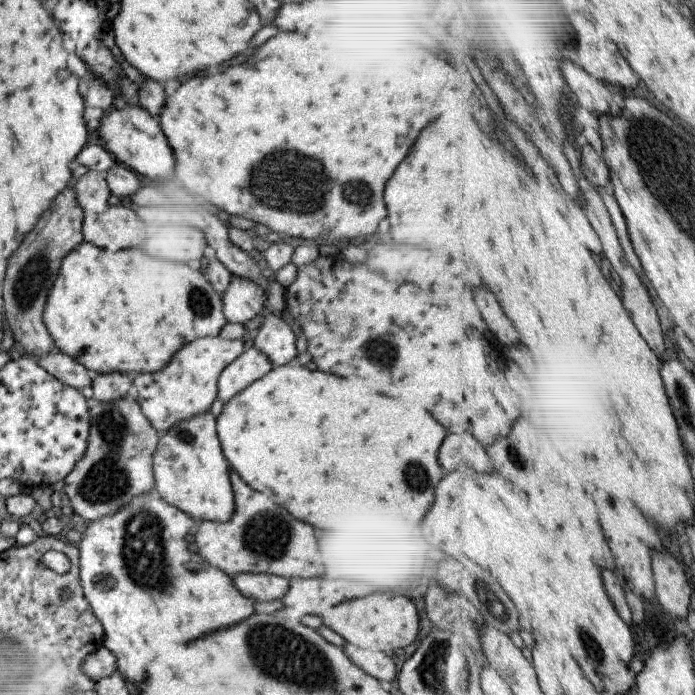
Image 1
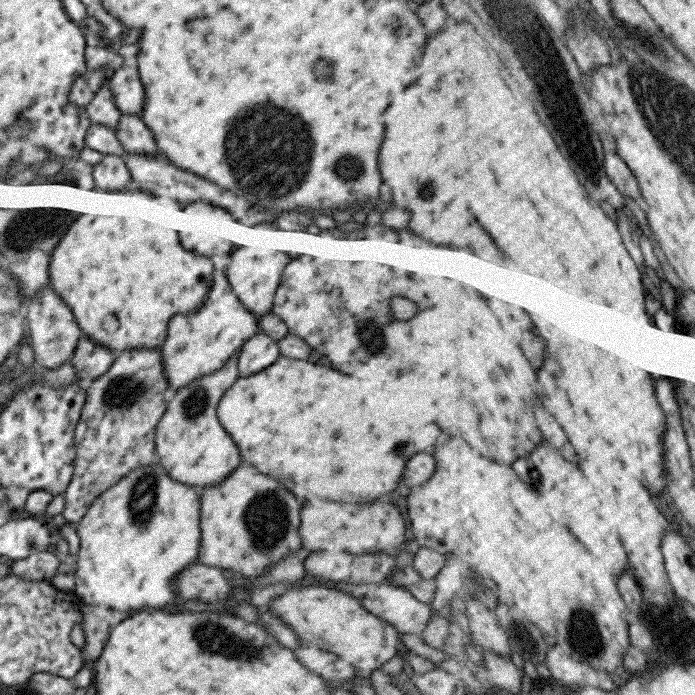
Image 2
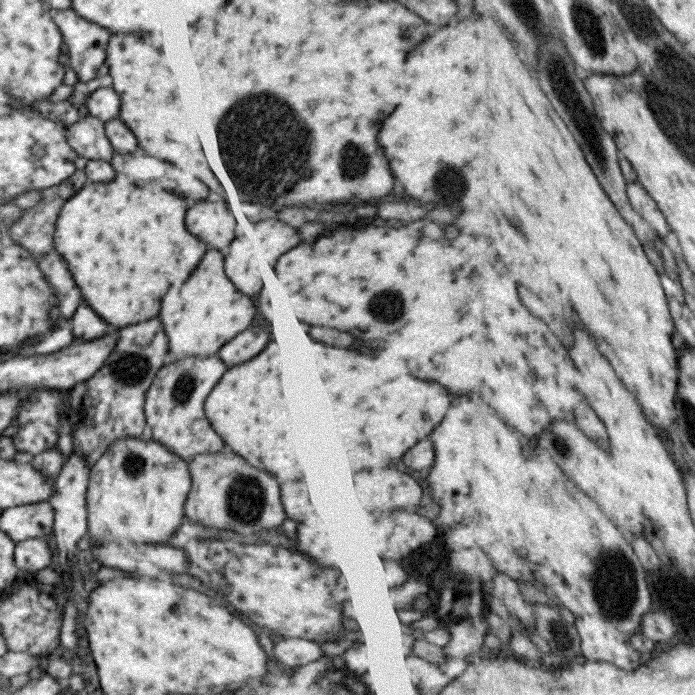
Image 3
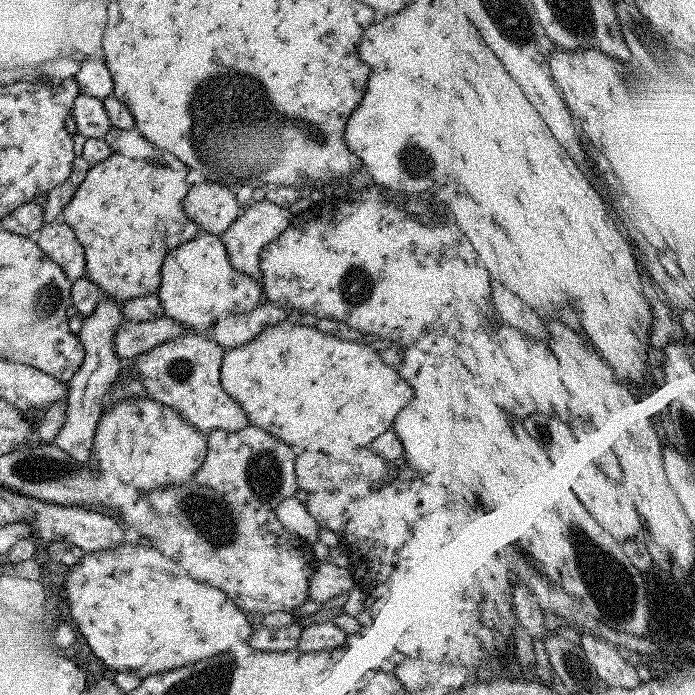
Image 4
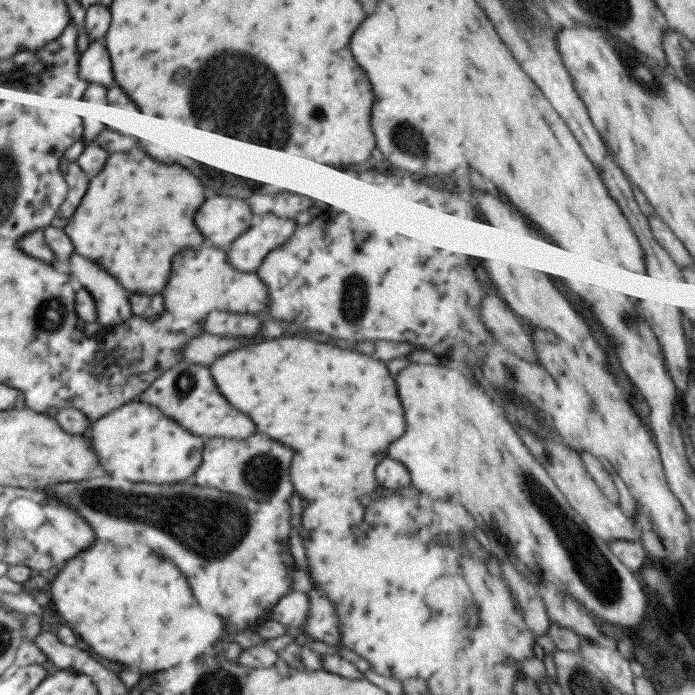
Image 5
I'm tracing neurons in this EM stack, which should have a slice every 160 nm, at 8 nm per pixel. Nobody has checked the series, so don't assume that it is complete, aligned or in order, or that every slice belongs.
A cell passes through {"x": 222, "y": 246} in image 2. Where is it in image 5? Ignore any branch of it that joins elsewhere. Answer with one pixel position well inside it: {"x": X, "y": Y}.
{"x": 222, "y": 220}

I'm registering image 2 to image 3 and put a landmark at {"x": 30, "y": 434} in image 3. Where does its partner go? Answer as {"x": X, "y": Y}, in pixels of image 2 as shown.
{"x": 30, "y": 452}

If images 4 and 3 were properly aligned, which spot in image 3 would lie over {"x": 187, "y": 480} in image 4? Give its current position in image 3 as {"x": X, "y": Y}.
{"x": 176, "y": 490}

